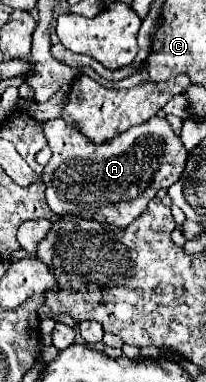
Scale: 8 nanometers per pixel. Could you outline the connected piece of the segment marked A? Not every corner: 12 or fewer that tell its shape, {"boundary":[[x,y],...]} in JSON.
{"boundary":[[61,117],[45,197],[59,217],[125,229],[185,169],[153,117],[95,145]]}

